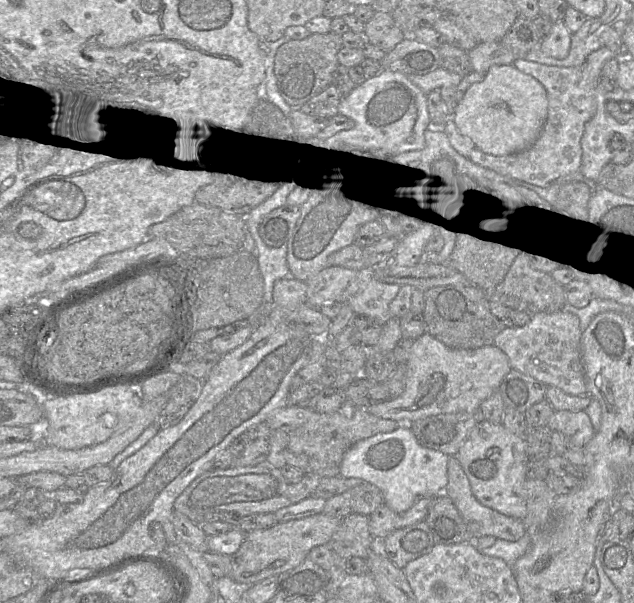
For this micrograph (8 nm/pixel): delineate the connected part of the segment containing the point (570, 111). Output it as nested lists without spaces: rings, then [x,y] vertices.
[[[602,46],[592,52],[579,67],[546,66],[517,59],[513,66],[522,73],[537,79],[545,88],[548,98],[548,115],[535,143],[528,149],[505,156],[493,156],[479,150],[468,138],[460,134],[453,119],[443,125],[443,132],[451,146],[473,164],[489,169],[501,176],[521,180],[540,188],[551,186],[564,176],[580,172],[582,163],[581,138],[586,123],[596,113],[595,90],[601,78],[604,64],[616,55]]]

